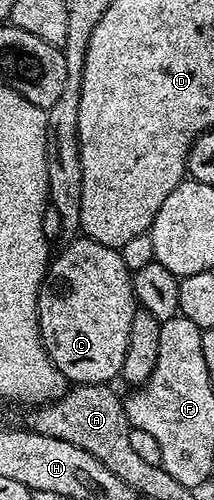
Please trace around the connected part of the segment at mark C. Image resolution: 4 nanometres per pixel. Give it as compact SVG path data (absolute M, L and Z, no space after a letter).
M83 235L77 236L75 241L67 242L63 246L64 250L60 254L51 258L48 273L44 277L44 284L40 287L40 301L36 304L36 309L40 313L40 338L44 340L44 349L48 353L48 358L54 363L58 371L62 371L65 382L78 385L108 385L112 380L117 380L122 371L122 359L126 359L126 343L130 343L130 322L138 308L136 296L132 290L132 270L122 263L122 255L118 249L111 249L102 243L92 241Z

